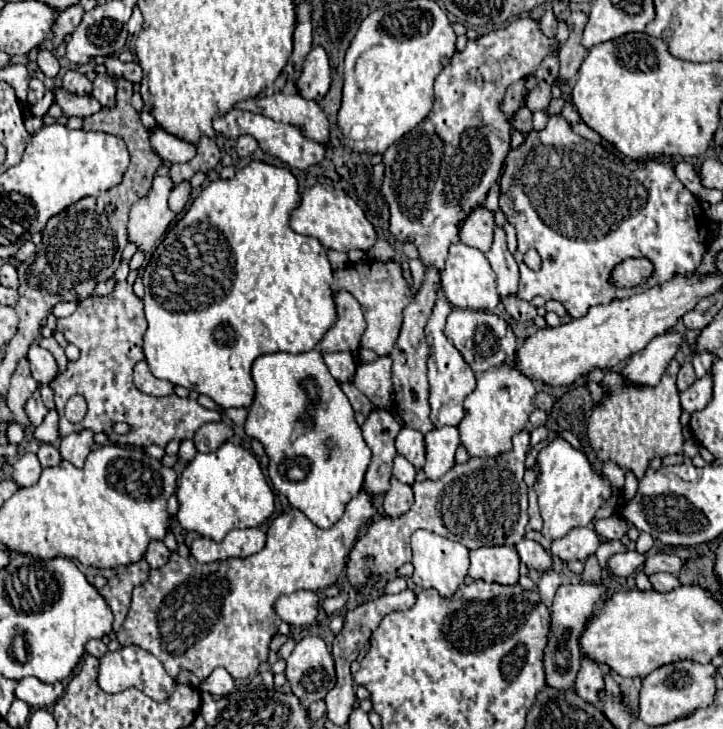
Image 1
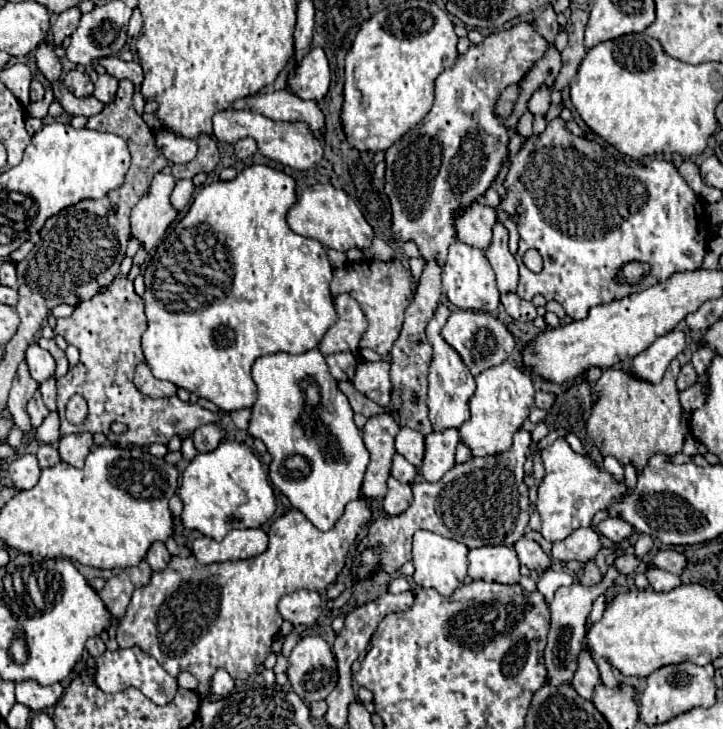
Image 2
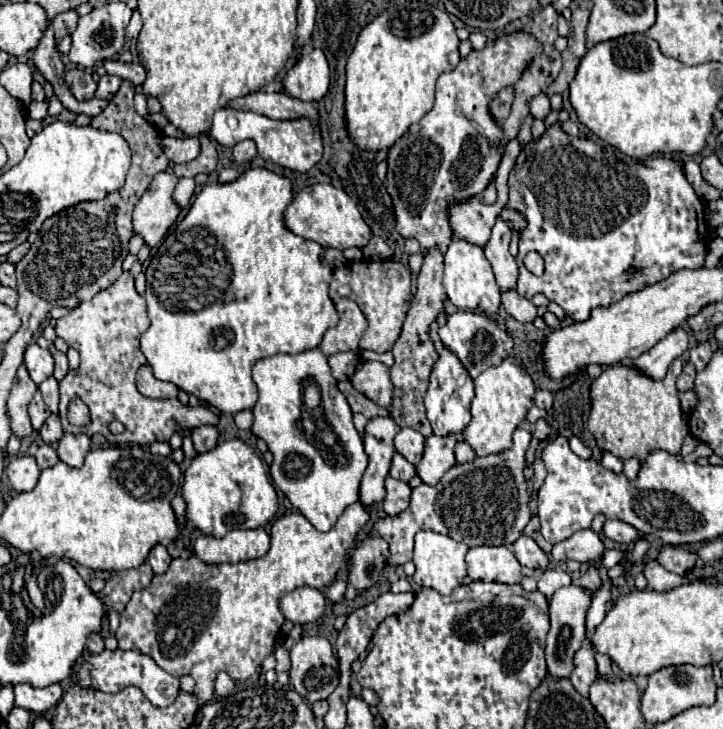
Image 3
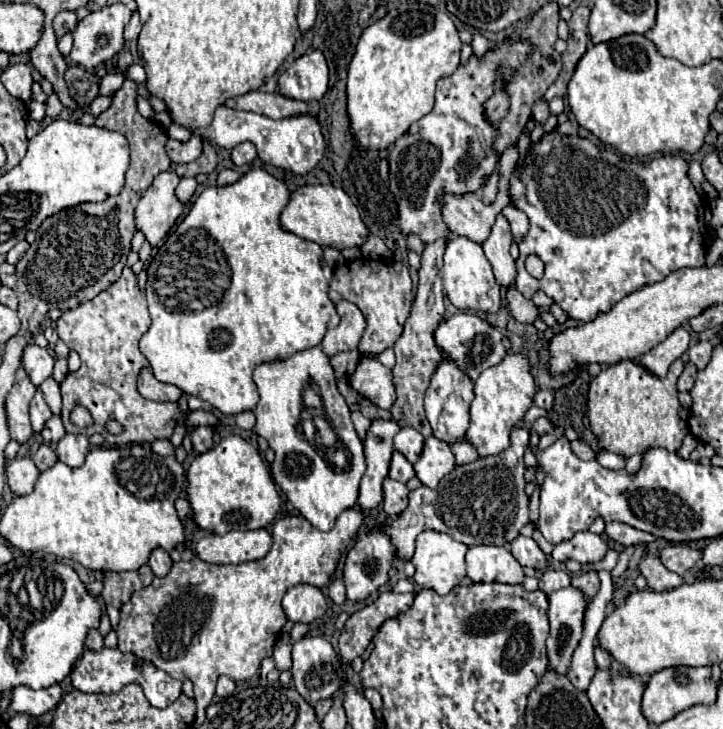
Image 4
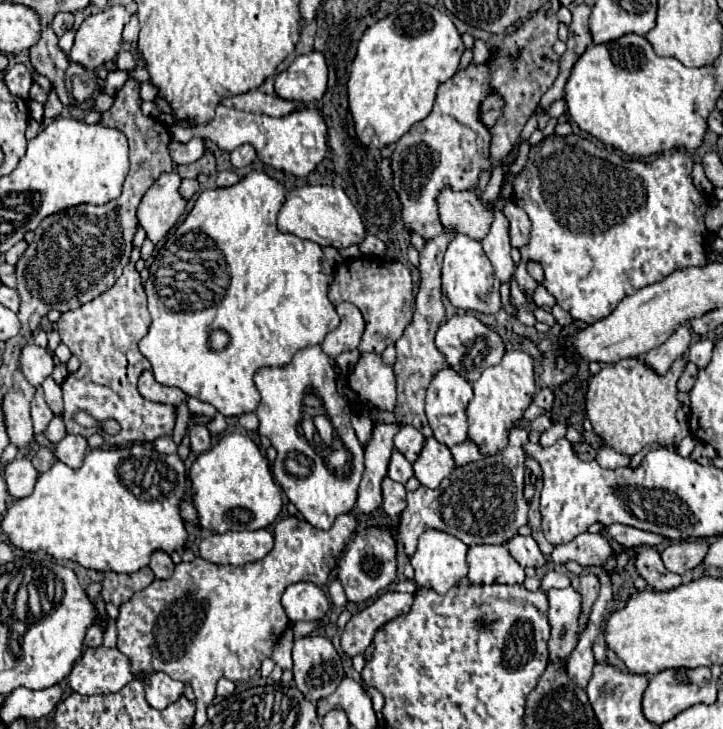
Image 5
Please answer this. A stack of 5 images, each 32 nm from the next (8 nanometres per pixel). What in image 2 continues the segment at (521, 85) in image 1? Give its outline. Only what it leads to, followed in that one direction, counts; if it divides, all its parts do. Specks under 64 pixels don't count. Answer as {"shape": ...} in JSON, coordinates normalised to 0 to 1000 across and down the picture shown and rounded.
{"shape":[[[705,115],[705,118],[694,126],[692,137],[686,140],[686,154],[689,154],[694,162],[703,162],[703,159],[708,156],[711,143],[714,143],[714,137],[716,137],[716,129],[719,129],[719,118],[716,118],[716,115]]]}

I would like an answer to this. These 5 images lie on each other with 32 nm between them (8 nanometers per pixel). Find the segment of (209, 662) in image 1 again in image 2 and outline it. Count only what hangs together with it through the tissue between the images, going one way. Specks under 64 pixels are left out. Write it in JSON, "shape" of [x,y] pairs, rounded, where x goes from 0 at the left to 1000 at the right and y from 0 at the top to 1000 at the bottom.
{"shape":[[[498,680],[479,694],[473,711],[451,730],[440,727],[415,700],[401,700],[385,708],[371,727],[371,752],[351,765],[277,774],[268,763],[238,763],[227,782],[210,785],[207,798],[185,809],[177,840],[160,864],[160,878],[166,889],[191,886],[199,894],[216,900],[216,905],[221,905],[224,916],[235,927],[246,927],[252,919],[268,925],[274,930],[271,949],[277,955],[288,955],[288,933],[293,933],[293,925],[302,916],[310,916],[321,930],[337,933],[351,925],[376,894],[373,883],[385,872],[390,856],[390,845],[382,834],[385,823],[415,807],[429,807],[440,812],[451,809],[479,776],[481,760],[492,749],[492,735],[498,724],[512,716],[512,711],[515,697],[509,686]]]}

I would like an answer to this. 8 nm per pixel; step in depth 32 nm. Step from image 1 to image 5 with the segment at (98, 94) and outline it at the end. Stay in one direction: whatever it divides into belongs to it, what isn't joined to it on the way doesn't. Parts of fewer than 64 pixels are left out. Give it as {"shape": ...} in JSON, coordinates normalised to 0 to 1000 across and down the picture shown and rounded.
{"shape":[[[158,96],[158,99],[152,99],[152,102],[147,104],[144,118],[141,118],[141,126],[147,126],[147,129],[158,132],[158,129],[172,118],[172,112],[174,112],[174,110],[177,110],[177,99]]]}

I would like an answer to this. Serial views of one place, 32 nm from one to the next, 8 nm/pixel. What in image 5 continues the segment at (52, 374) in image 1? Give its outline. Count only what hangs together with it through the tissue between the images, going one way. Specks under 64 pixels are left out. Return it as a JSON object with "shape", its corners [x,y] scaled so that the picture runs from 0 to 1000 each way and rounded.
{"shape":[[[39,472],[30,480],[28,508],[33,510],[33,516],[39,519],[41,527],[55,529],[72,513],[72,505],[75,505],[75,494],[61,477],[55,477],[50,472]]]}

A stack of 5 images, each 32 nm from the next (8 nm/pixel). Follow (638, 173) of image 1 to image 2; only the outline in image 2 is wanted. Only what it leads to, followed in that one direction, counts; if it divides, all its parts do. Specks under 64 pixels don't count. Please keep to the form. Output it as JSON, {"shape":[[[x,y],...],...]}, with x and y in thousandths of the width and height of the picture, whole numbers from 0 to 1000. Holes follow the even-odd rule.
{"shape":[[[766,162],[758,167],[755,178],[750,184],[736,184],[725,198],[722,203],[714,209],[714,211],[705,211],[703,214],[703,222],[705,222],[705,230],[703,230],[703,239],[697,244],[697,258],[700,258],[700,269],[694,272],[692,277],[692,285],[708,299],[708,305],[714,307],[716,313],[716,321],[719,321],[719,335],[716,335],[716,346],[711,348],[716,365],[719,365],[719,387],[716,387],[716,406],[725,409],[725,412],[736,412],[741,403],[750,403],[755,412],[769,412],[780,420],[783,431],[791,436],[791,439],[805,439],[808,433],[813,433],[813,425],[819,420],[827,420],[827,417],[844,417],[846,412],[858,412],[858,409],[866,409],[877,401],[888,401],[910,387],[918,387],[924,384],[929,376],[935,373],[949,373],[949,370],[965,370],[971,365],[971,354],[976,348],[976,329],[968,318],[968,294],[965,288],[971,288],[968,283],[968,274],[963,272],[963,266],[952,258],[952,252],[941,244],[935,228],[924,219],[910,219],[910,217],[896,217],[896,222],[882,222],[882,225],[869,225],[866,219],[860,217],[852,217],[855,211],[849,209],[849,203],[844,198],[835,198],[830,192],[811,192],[805,187],[794,187],[783,178],[783,167],[777,162]],[[733,340],[741,340],[752,357],[752,365],[750,365],[750,373],[747,376],[739,376],[733,373],[725,362],[722,362],[722,351],[728,343]],[[871,357],[885,357],[885,359],[896,359],[899,362],[899,373],[882,387],[882,390],[855,390],[852,384],[852,373],[858,365],[863,365],[866,359]]]}

